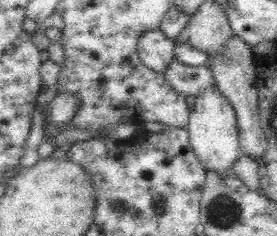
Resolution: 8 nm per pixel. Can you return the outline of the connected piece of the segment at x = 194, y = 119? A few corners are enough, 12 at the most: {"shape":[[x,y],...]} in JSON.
{"shape":[[206,90],[188,142],[204,171],[234,173],[242,157],[232,104]]}

